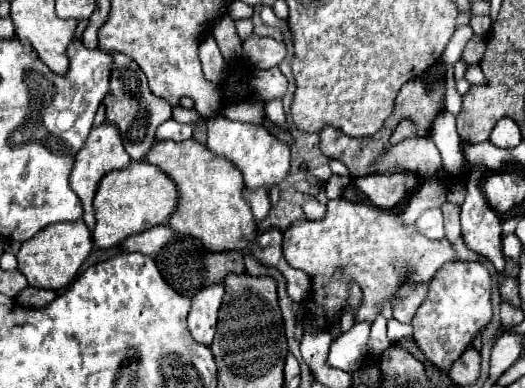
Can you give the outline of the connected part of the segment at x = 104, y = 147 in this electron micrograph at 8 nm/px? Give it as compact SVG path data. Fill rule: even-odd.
M100 124L98 128L92 128L84 148L78 152L78 158L76 158L76 164L74 164L74 170L70 174L70 186L72 190L78 194L80 202L82 202L82 220L86 222L86 226L92 230L96 220L94 220L94 206L92 206L92 200L94 200L94 194L96 194L96 188L100 184L100 180L110 172L110 170L120 170L120 168L126 168L130 164L130 156L128 152L124 150L122 146L122 140L120 140L120 134L118 134L118 128L116 126L110 126L110 124Z

